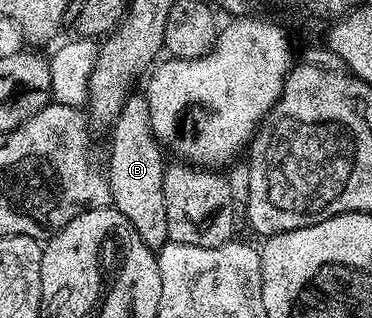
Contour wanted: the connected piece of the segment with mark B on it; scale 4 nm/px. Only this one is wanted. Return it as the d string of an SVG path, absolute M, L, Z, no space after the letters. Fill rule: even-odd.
M129 94L111 124L112 141L108 144L108 160L106 156L106 171L112 195L111 207L120 211L126 222L134 226L138 238L142 238L148 248L159 250L163 244L169 243L166 230L166 194L162 194L166 159L164 160L165 149L152 129L147 95Z

